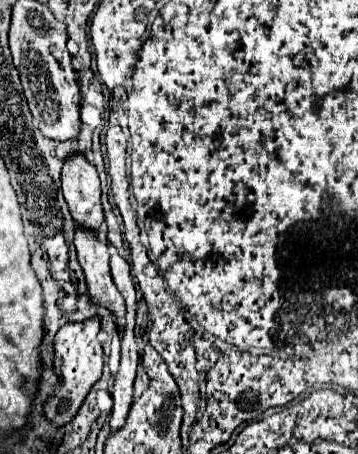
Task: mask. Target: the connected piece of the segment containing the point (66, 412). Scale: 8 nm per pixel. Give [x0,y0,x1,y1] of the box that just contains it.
[44,316,102,426]

